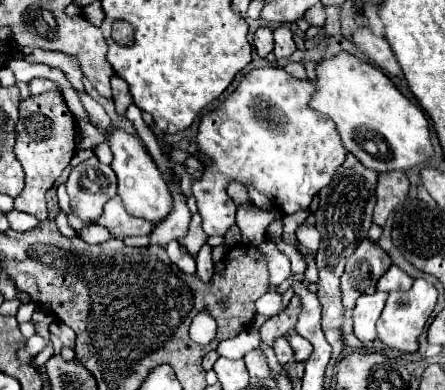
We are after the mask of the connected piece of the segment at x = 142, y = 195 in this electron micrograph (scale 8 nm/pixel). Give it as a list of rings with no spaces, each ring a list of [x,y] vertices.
[[[110,127],[104,135],[106,135],[106,141],[108,141],[110,151],[114,155],[110,167],[118,177],[118,195],[120,195],[126,211],[132,213],[134,217],[142,217],[152,223],[162,221],[170,213],[172,197],[170,197],[168,185],[162,177],[162,173],[158,171],[154,159],[150,157],[150,153],[142,145],[142,141],[130,133],[126,133],[124,129],[118,129],[118,127]]]

